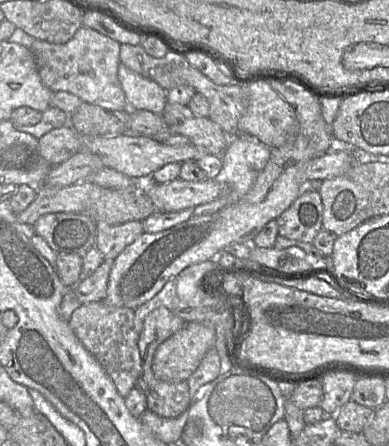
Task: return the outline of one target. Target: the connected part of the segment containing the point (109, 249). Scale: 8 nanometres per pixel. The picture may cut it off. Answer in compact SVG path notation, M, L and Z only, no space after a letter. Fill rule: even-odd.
M129 221L118 225L98 223L96 247L104 260L114 261L128 245L143 233L142 221Z

